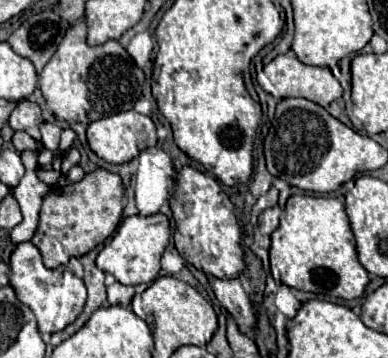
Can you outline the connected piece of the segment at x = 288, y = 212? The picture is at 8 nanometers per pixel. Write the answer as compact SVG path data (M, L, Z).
M307 194L289 196L283 220L270 238L270 274L276 282L343 300L359 298L365 292L369 272L359 264L355 236L341 200Z

